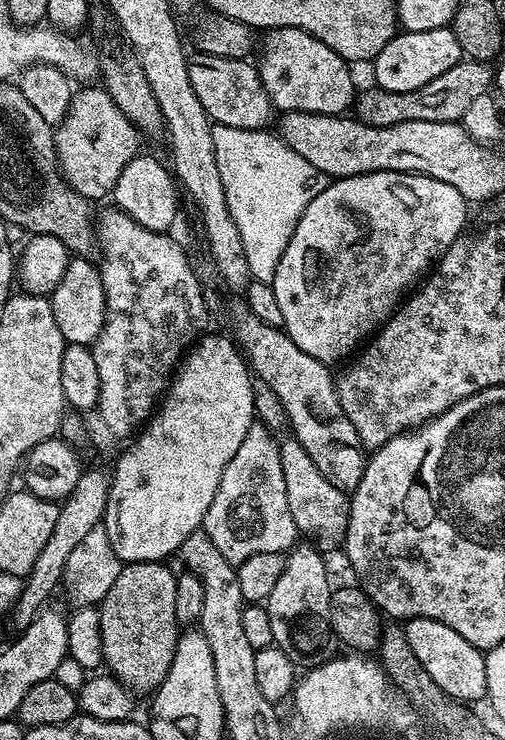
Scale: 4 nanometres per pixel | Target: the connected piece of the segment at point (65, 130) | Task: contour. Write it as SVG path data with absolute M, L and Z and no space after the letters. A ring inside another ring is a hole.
M103 86L84 88L81 92L79 89L73 95L68 113L60 121L54 135L56 137L56 157L60 163L61 174L70 187L86 197L89 202L97 202L96 200L102 199L103 196L111 197L119 175L122 174L122 170L126 170L126 162L133 160L141 151L142 133L133 126L130 118L126 118L126 114L122 114L122 110L118 110L114 98L110 98L110 94Z

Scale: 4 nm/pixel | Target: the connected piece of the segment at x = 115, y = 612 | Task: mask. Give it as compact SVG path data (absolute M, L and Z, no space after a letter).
M151 560L137 564L124 564L121 573L111 586L110 592L98 605L101 616L101 640L104 651L103 663L107 671L121 680L133 693L155 693L170 670L170 662L174 662L178 625L174 610L174 586L177 573L168 569L164 562Z

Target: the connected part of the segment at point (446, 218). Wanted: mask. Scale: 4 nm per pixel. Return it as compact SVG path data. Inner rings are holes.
M364 172L360 176L341 176L325 183L319 194L310 202L310 206L306 206L302 218L298 218L298 226L278 262L278 270L274 270L274 278L271 282L274 298L278 298L278 306L282 309L283 329L294 342L294 346L306 350L310 358L318 358L329 366L335 366L339 360L347 361L379 329L380 325L391 318L401 301L409 295L413 285L435 265L436 261L444 255L444 251L454 241L461 239L463 232L460 231L468 220L468 208L470 208L469 201L465 200L462 194L458 194L454 186L446 186L446 182L438 182L438 178L420 176L416 172Z

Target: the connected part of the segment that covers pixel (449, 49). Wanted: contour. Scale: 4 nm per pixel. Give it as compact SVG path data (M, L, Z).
M451 27L417 32L401 31L388 40L386 46L382 46L376 59L371 61L370 68L376 75L375 87L387 92L405 92L418 90L418 86L426 86L426 82L434 82L438 74L446 74L446 70L450 70L450 66L461 59L458 38L454 38Z

